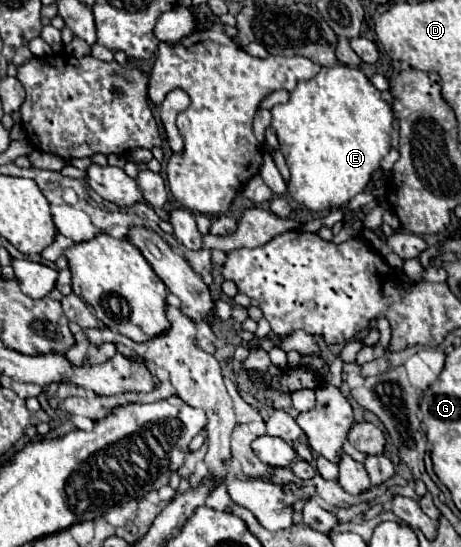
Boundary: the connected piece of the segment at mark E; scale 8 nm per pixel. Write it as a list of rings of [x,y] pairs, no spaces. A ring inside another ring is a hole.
[[[335,64],[331,68],[321,68],[321,72],[289,94],[287,104],[271,108],[271,126],[277,132],[279,150],[283,152],[291,178],[287,184],[289,196],[303,208],[313,212],[327,212],[341,208],[355,194],[363,192],[371,174],[379,168],[379,162],[391,148],[391,128],[393,112],[387,102],[381,100],[381,92],[371,86],[367,76],[359,68]]]

